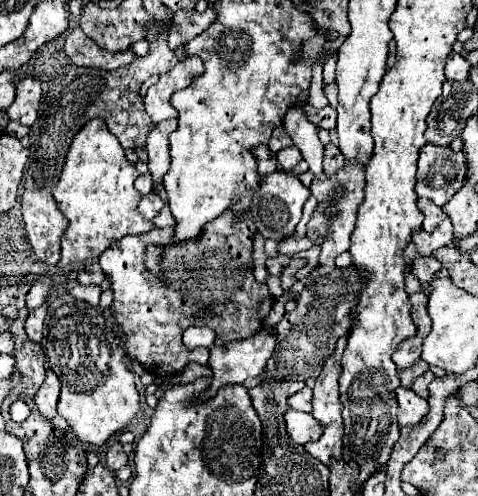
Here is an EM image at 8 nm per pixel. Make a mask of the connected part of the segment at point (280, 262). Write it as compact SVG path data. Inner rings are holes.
M275 256L275 258L267 258L267 270L273 274L273 276L281 276L283 268L291 262L289 256Z

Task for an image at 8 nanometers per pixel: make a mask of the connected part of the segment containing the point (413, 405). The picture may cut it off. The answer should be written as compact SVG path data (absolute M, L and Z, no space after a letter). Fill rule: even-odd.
M397 388L397 402L399 402L399 426L417 424L429 410L427 400L417 396L411 388Z

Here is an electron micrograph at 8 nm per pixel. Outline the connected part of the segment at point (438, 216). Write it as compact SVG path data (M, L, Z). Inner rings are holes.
M419 198L419 208L421 208L423 214L425 214L425 220L423 220L423 230L425 230L425 232L433 232L433 228L437 228L437 224L447 218L445 212L441 212L441 206L433 204L431 200Z

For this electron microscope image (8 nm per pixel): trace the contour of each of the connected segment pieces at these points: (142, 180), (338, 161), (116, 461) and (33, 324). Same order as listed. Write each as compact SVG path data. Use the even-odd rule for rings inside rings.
M141 174L137 180L135 180L135 188L145 196L145 194L151 194L153 192L153 182L151 182L151 174Z
M329 144L325 146L325 160L323 160L323 172L325 176L335 176L339 168L343 168L345 164L345 156L341 156L339 148L335 144Z
M119 442L113 444L113 446L107 450L107 466L109 466L109 470L117 472L117 470L121 470L121 468L127 466L127 464L129 464L129 456L123 452L121 444L119 444Z
M41 304L39 308L35 308L33 312L29 312L27 322L25 322L25 332L29 336L29 340L33 342L41 342L43 338L43 320L47 314L47 304Z

